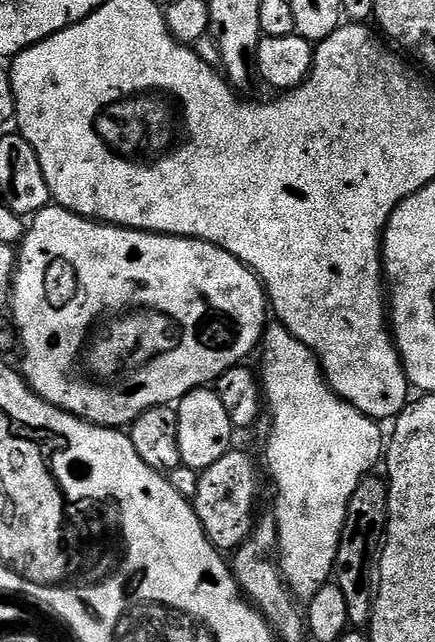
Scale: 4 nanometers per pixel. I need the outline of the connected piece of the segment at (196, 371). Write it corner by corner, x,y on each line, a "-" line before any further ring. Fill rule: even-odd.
49,206
49,207
47,207
47,208
44,208
44,209
43,209
43,210
41,210
41,211
40,211
40,212
37,212
37,213
36,213
36,215
35,215
35,216
33,216
33,217
31,217
31,220
30,220
30,223
29,223
29,224
28,224
28,225
27,225
27,228
26,228
26,231
25,231
25,233
24,233
24,238
23,238
23,240
21,240
21,241
20,241
20,243
19,243
19,245
18,245
18,255
17,255
17,257
16,257
16,271
15,271
15,273
14,273
14,279
13,279
13,282
12,282
12,286
11,286
11,289
10,289
10,316
11,316
11,319
12,319
12,320
13,320
13,321
14,321
14,327
15,327
15,329
16,329
16,331
17,331
17,333
18,333
18,344
19,344
19,347
20,347
20,348
21,348
21,349
22,349
22,348
23,348
23,347
24,347
24,368
23,368
23,367
22,367
22,375
23,375
23,377
24,377
24,379
25,379
25,380
27,380
27,381
28,381
28,386
29,386
29,388
31,388
31,389
32,389
32,391
33,391
33,392
35,392
35,393
36,393
36,395
38,395
38,396
40,396
40,397
41,397
41,398
42,398
42,399
43,399
43,400
45,400
45,401
46,401
46,402
50,402
50,403
51,403
51,404
53,404
53,406
55,406
55,407
56,407
56,408
60,408
60,409
61,409
61,410
63,410
63,412
68,412
68,413
69,413
69,414
71,414
71,416
77,416
77,417
78,417
78,418
79,418
79,420
88,420
88,421
89,421
89,422
90,422
90,423
92,423
92,424
101,424
101,426
102,426
102,427
103,427
103,428
118,428
118,429
123,429
123,428
124,428
124,427
125,427
125,426
131,426
131,424
132,424
132,423
133,423
133,422
135,422
135,421
136,421
136,419
138,419
138,418
139,418
139,416
140,416
140,415
141,415
141,414
143,414
143,412
145,412
145,411
146,411
146,410
150,410
150,409
151,409
151,408
162,408
162,407
165,407
165,406
172,406
172,405
175,405
175,404
176,404
176,403
177,403
177,402
179,402
179,401
180,401
180,399
182,399
182,397
184,397
184,396
185,396
185,395
186,395
186,394
190,394
190,393
191,393
191,392
192,392
192,391
194,391
194,390
195,390
195,389
196,389
196,388
202,388
202,387
205,387
205,386
208,386
208,385
211,385
211,384
212,384
212,383
213,383
213,382
215,382
215,381
217,381
217,380
219,380
219,378
220,378
220,375
221,375
221,374
222,374
222,373
224,373
224,372
225,372
225,371
226,371
226,370
230,370
230,369
231,369
231,368
234,368
234,367
237,367
237,365
239,365
239,364
240,364
240,363
241,363
241,362
244,362
244,361
247,361
247,360
244,360
244,359
246,359
246,358
247,358
247,356
248,356
248,355
250,355
250,354
251,354
251,352
252,352
252,351
253,351
253,353
255,353
255,352
256,352
256,351
257,351
257,349
259,349
259,346
260,346
260,341
261,341
261,340
263,340
263,338
264,338
264,330
265,330
265,327
266,327
266,321
267,321
267,320
268,320
268,319
269,319
269,316
270,316
270,305
269,305
269,303
268,303
268,298
267,298
267,296
265,296
265,295
264,295
264,285
263,285
263,284
261,284
261,283
260,283
260,279
259,279
259,278
258,278
258,277
257,277
257,276
256,276
256,273
255,273
255,272
251,272
251,271
250,271
250,270
249,270
249,269
248,269
248,267
247,267
247,266
246,266
246,265
245,265
245,264
243,264
243,262
241,262
241,261
240,261
240,260
239,260
239,259
238,259
238,258
234,258
234,257
233,257
233,256
231,256
231,255
230,255
230,253
229,253
229,252
227,252
227,251
226,251
226,250
222,250
222,249
221,249
221,248
219,248
219,247
218,247
218,246
214,246
214,245
213,245
213,244
208,244
208,243
206,243
206,242
205,242
205,240
191,240
191,239
190,239
190,238
186,238
186,237
185,237
185,236
161,236
161,235
159,235
159,234
157,234
157,233
155,233
155,232
140,232
140,231
139,231
139,230
138,230
138,229
137,229
137,228
117,228
117,227
116,227
116,225
114,225
114,224
102,224
102,223
99,223
99,222
97,222
97,221
94,221
94,220
87,220
87,218
85,218
85,216
79,216
79,215
78,215
78,214
74,214
74,213
73,213
73,212
71,212
71,211
70,211
70,210
66,210
66,209
65,209
65,208
62,208
62,207
59,207
59,206
-
135,304
145,304
145,306
146,306
146,307
148,307
148,308
157,308
157,310
158,310
158,311
160,311
160,312
165,312
165,314
166,314
166,315
168,315
168,316
173,316
173,318
174,318
174,319
176,319
176,320
177,320
177,322
178,322
178,323
180,323
180,324
181,324
181,326
182,326
182,327
184,327
184,333
182,333
182,334
181,334
181,336
180,336
180,341
178,341
178,342
177,342
177,344
176,344
176,348
172,348
172,324
171,324
171,322
170,322
170,321
168,321
168,320
167,320
167,318
166,318
166,317
164,317
164,316
163,316
163,314
162,314
162,313
160,313
160,312
132,312
132,313
130,313
130,314
129,314
129,316
120,316
120,317
118,317
118,318
117,318
117,320
112,320
112,321
110,321
110,322
109,322
109,324
108,324
108,325
106,325
106,326
105,326
105,328
104,328
104,329
102,329
102,330
101,330
101,332
100,332
100,333
98,333
98,334
97,334
97,336
96,336
96,337
94,337
94,338
93,338
93,340
92,340
92,345
90,345
90,346
88,346
88,345
87,345
87,348
86,348
86,345
84,345
84,343
86,343
86,342
87,342
87,340
88,340
88,331
90,331
90,330
91,330
91,328
92,328
92,323
94,323
94,322
95,322
95,320
100,320
100,319
102,319
102,318
103,318
103,316
104,316
104,315
106,315
106,314
107,314
107,312
120,312
120,311
122,311
122,310
123,310
123,308
132,308
132,307
134,307
134,306
135,306
-
85,348
86,348
86,351
87,351
87,353
88,353
88,358
89,358
89,364
88,364
88,367
89,367
89,368
95,368
95,369
97,369
97,370
98,370
98,371
99,371
99,373
100,373
100,375
101,375
101,377
104,377
104,378
108,378
108,376
112,376
112,375
114,375
114,374
115,374
115,372
116,372
116,367
118,367
118,366
119,366
119,364
124,364
124,363
126,363
126,362
127,362
127,360
128,360
128,359
130,359
130,358
131,358
131,356
132,356
132,360
133,360
133,362
134,362
134,363
136,363
136,364
144,364
144,363
146,363
146,362
147,362
147,360
152,360
152,359
153,359
153,360
152,360
152,361
150,361
150,362
149,362
149,364
148,364
148,365
146,365
146,366
145,366
145,368
144,368
144,369
142,369
142,370
141,370
141,372
140,372
140,373
138,373
138,374
137,374
137,376
136,376
136,377
134,377
134,378
133,378
133,380
132,380
132,384
128,384
128,385
126,385
126,386
125,386
125,388
108,388
108,386
105,386
105,385
104,385
104,384
103,384
103,383
101,383
101,384
100,384
100,385
99,385
99,386
97,386
97,388
84,388
84,384
76,384
76,380
72,380
72,372
68,372
68,368
72,368
72,360
76,360
76,356
77,356
77,354
79,354
79,353
80,353
80,352
83,352
83,351
85,351

